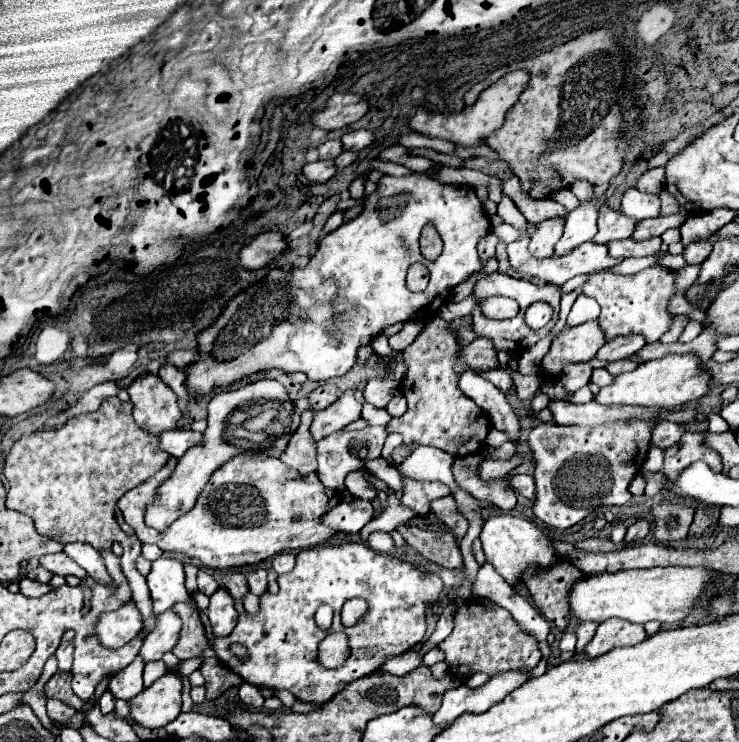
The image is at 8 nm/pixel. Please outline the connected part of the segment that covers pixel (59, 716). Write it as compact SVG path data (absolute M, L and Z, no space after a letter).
M49 698L47 700L47 714L53 718L53 720L59 720L59 722L69 722L73 716L77 716L77 710L59 702L57 698Z

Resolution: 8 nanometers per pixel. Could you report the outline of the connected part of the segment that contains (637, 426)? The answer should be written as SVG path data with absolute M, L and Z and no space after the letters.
M629 420L627 424L609 424L607 428L537 424L529 434L537 462L533 472L537 484L535 516L553 528L565 530L581 522L593 508L629 502L631 494L627 490L649 452L655 422L659 420Z

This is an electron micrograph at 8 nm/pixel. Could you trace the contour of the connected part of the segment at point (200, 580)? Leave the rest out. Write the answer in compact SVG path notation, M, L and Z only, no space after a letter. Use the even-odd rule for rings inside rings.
M199 570L199 576L197 576L197 584L199 584L199 590L203 590L207 596L211 596L215 590L217 590L217 580L211 576L211 574L207 574L205 570Z

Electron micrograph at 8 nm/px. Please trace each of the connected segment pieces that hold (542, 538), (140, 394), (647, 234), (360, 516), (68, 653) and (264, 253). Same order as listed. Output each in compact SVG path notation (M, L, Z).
M503 512L485 514L479 538L483 544L483 552L487 556L487 562L493 564L493 568L511 584L511 588L521 584L521 576L527 570L527 566L531 570L547 568L557 560L557 554L551 548L549 538L539 528L535 528L531 522L519 516L513 516L513 514L503 514Z
M157 374L135 378L127 392L133 402L133 418L141 428L155 436L163 430L177 428L177 420L181 418L177 396Z
M675 214L675 216L657 216L651 220L641 220L639 228L631 234L633 240L647 240L653 236L661 236L667 228L679 228L685 222L685 214Z
M353 500L353 502L341 502L327 516L323 516L323 524L329 528L335 528L337 532L343 532L347 536L357 534L373 516L373 506L367 500Z
M65 630L63 636L61 636L59 648L57 648L57 652L55 652L61 670L69 670L71 664L73 664L73 652L75 652L73 638L75 638L75 632L73 632L73 630Z
M261 232L239 248L237 264L247 270L257 270L271 262L285 246L287 244L281 232Z

